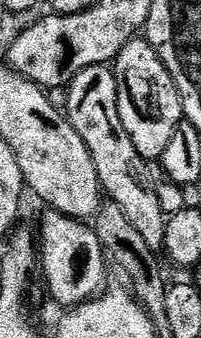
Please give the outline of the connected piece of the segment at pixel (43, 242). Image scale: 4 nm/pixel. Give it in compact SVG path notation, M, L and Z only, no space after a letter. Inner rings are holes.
M48 208L40 216L38 227L38 262L44 268L48 292L63 306L75 306L92 299L105 287L104 262L106 253L98 242L98 234L91 223Z

